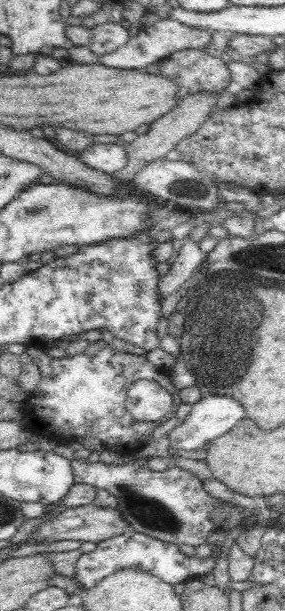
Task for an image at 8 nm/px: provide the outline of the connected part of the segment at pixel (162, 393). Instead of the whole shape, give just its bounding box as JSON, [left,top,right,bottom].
[125,380,173,423]

